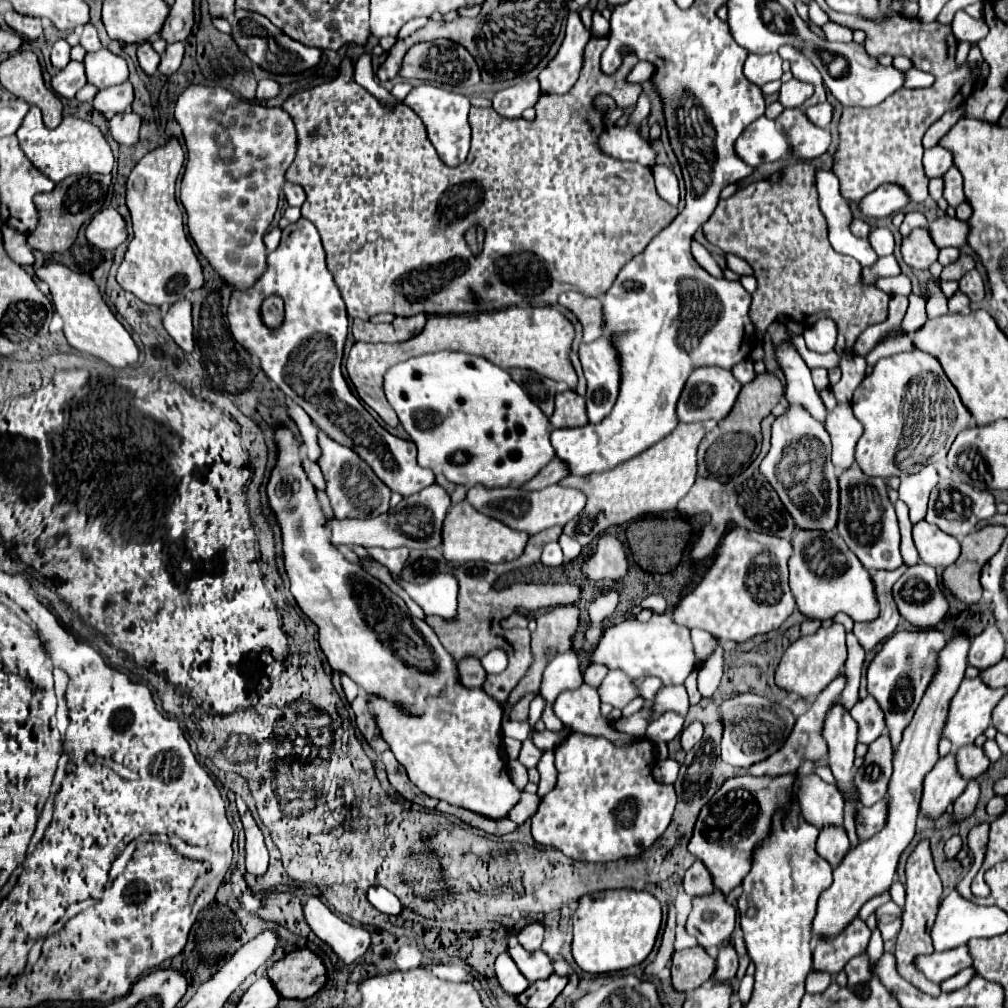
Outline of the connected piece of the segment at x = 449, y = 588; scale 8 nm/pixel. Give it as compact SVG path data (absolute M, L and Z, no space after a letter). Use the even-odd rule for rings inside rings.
M391 573L392 579L427 613L441 619L457 615L457 581L449 573L434 573L426 582L407 582Z

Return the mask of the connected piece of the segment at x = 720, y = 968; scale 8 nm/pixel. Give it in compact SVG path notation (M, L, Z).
M721 945L719 947L719 955L717 955L717 969L713 973L713 979L723 983L723 981L731 981L737 973L737 953L735 947L729 945Z

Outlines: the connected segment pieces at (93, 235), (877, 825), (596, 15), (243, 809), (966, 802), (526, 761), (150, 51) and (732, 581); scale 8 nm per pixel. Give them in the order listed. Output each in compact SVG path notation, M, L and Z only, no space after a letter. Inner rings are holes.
M107 207L91 219L85 235L91 245L113 251L127 239L127 225L125 219L113 207Z
M883 799L873 807L863 807L859 811L859 821L855 821L859 839L873 837L875 833L879 833L887 823L887 811L889 811L889 799Z
M595 10L592 17L591 35L593 37L605 36L609 29L609 21L602 16L601 12Z
M237 797L237 811L239 811L241 823L245 829L245 867L247 867L247 873L263 875L267 871L267 861L269 861L265 841L257 839L257 837L263 837L263 833L259 831L251 811L247 809L247 805L241 797Z
M971 779L965 793L955 801L955 811L953 811L953 821L955 823L959 823L961 819L967 819L967 817L973 815L973 811L977 807L977 801L979 801L979 793L981 793L979 781Z
M527 739L527 741L523 743L523 749L521 749L521 755L519 755L519 761L521 761L527 769L531 769L531 767L537 767L541 755L543 755L543 751L537 749L537 747L533 745L531 739Z
M149 43L139 45L139 49L137 49L137 59L139 59L141 69L143 69L147 75L155 75L155 73L157 73L161 55L155 53L155 49L153 49Z
M747 529L729 531L723 537L717 549L717 557L703 581L673 609L675 621L689 629L709 631L719 641L735 643L743 643L747 639L753 639L755 635L765 635L779 629L779 625L795 609L795 599L787 583L787 561L791 555L793 545L789 539L751 533ZM743 599L761 601L757 603ZM741 605L743 611L739 611Z

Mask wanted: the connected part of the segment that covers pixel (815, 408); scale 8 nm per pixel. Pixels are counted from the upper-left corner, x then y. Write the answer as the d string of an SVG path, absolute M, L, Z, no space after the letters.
M783 343L777 345L777 357L779 357L779 365L785 373L785 399L789 403L801 405L803 409L807 409L811 413L811 417L815 417L817 421L825 421L827 417L827 409L819 397L819 391L813 385L811 379L811 371L807 367L807 363L801 359L801 355L797 353L797 349L791 343Z

